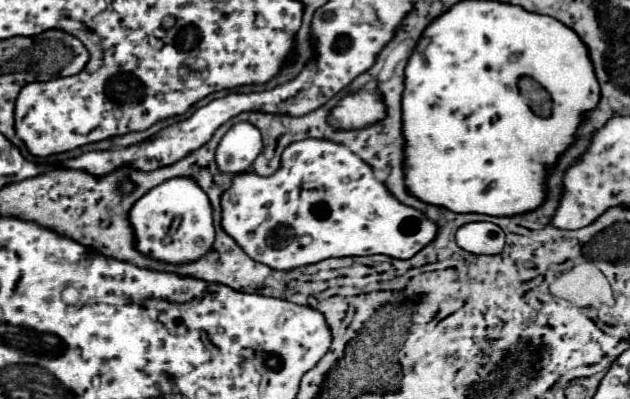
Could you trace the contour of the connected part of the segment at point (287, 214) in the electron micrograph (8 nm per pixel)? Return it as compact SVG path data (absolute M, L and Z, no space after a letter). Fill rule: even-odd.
M341 146L341 152L339 154L317 154L317 156L285 156L281 160L281 166L275 174L271 176L259 176L255 172L251 174L243 174L243 180L233 180L231 186L227 188L227 192L223 192L221 196L221 226L223 230L235 238L237 244L241 244L241 248L253 258L253 260L259 260L261 264L267 264L271 266L273 270L293 270L297 266L309 266L309 264L317 264L321 260L327 260L327 258L347 258L347 256L371 256L371 254L383 254L383 256L389 256L389 258L397 258L397 260L409 260L413 258L419 250L423 250L427 244L431 244L437 236L437 224L433 220L429 220L423 212L415 210L415 208L409 208L405 204L401 204L399 200L395 200L389 190L385 188L383 182L379 182L375 176L373 176L373 170L369 164L365 164L363 160L359 160L353 152L347 154L347 150ZM311 182L323 186L327 192L323 190L315 190L313 186L309 186ZM307 234L311 238L309 244L303 244L301 238Z

